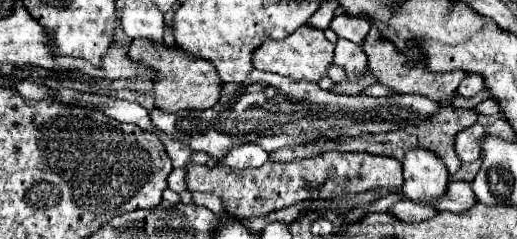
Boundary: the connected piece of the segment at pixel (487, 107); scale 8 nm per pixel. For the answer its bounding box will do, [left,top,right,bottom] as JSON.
[474,98,500,115]

